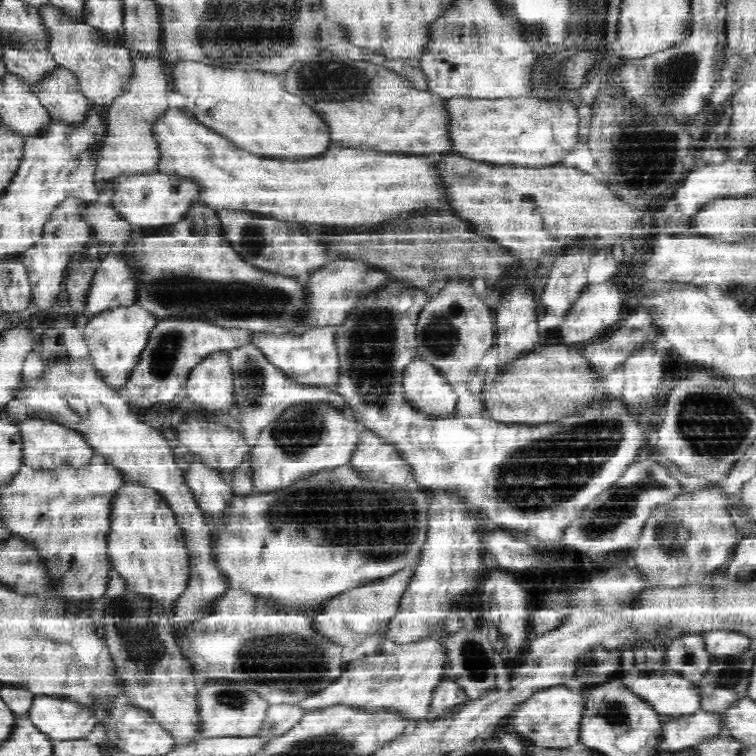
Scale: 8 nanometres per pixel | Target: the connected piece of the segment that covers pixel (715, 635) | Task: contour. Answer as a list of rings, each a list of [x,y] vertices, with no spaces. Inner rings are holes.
[[[712,629],[701,633],[701,641],[704,650],[711,654],[712,658],[725,658],[729,655],[742,654],[753,641],[738,631],[726,629]]]

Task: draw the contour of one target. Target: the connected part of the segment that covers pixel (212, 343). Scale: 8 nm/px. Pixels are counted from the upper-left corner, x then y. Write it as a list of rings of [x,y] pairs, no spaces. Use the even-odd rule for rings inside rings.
[[[170,315],[157,320],[152,330],[147,348],[142,354],[140,364],[136,366],[132,378],[120,391],[128,402],[128,396],[140,404],[148,406],[154,402],[168,402],[182,394],[190,372],[204,358],[253,342],[256,331],[250,327],[226,327],[212,319],[204,317],[176,317]]]

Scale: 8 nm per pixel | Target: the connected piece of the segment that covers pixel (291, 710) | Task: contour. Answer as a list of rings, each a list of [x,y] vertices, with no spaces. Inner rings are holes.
[[[300,703],[271,705],[267,724],[260,735],[270,735],[272,738],[283,735],[294,728],[294,725],[298,725],[306,714],[307,711]]]

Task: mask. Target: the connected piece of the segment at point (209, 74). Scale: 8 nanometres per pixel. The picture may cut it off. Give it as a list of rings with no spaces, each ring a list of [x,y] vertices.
[[[186,61],[178,64],[176,74],[172,71],[169,75],[173,75],[172,90],[183,94],[184,106],[196,112],[195,120],[226,134],[238,142],[238,146],[254,154],[310,160],[330,150],[334,142],[332,128],[314,108],[280,86],[284,78],[278,74],[262,70],[224,70],[200,61]]]

